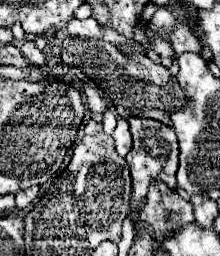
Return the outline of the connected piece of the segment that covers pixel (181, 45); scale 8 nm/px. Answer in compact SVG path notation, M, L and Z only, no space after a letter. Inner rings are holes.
M180 23L178 29L170 35L170 43L174 47L176 53L184 53L184 51L192 51L192 53L202 53L202 43L194 37L192 29L188 29L186 23Z

